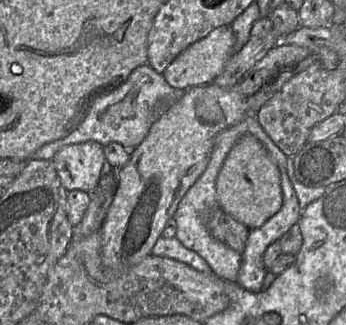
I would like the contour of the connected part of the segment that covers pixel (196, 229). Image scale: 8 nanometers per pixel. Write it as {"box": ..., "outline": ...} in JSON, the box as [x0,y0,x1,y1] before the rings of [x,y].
{"box":[173,114,287,282],"outline":[[[249,114],[242,121],[224,129],[216,136],[213,151],[205,171],[183,196],[173,216],[177,224],[175,237],[186,248],[201,256],[217,277],[229,282],[237,282],[237,276],[242,261],[242,254],[233,250],[226,244],[216,240],[210,235],[209,231],[205,227],[205,212],[210,212],[210,210],[220,207],[216,192],[217,176],[228,153],[236,141],[244,135],[254,136],[267,150],[272,161],[274,162],[274,159],[278,160],[279,171],[285,171],[284,168],[286,168],[287,155],[278,148],[278,146],[264,131],[257,120],[256,115]]]}

